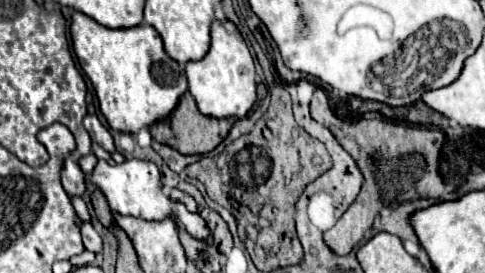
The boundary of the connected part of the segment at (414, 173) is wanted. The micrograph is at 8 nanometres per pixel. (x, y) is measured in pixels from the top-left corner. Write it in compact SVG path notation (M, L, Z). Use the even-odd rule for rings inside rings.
M316 89L310 103L312 119L322 123L336 141L352 155L356 165L364 175L364 185L358 199L350 205L350 209L336 221L332 229L324 233L326 245L336 255L348 255L356 243L364 237L366 229L372 229L374 217L380 213L384 203L404 203L414 199L438 199L444 191L442 177L438 175L438 153L444 143L444 135L438 129L396 125L382 119L360 119L356 123L346 123L334 117L328 105L328 97L322 89ZM422 189L422 191L418 191Z

